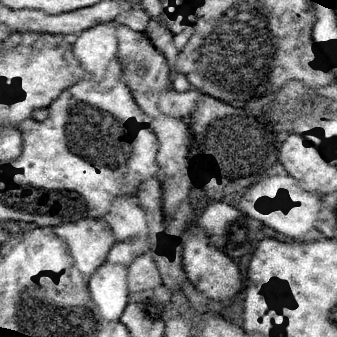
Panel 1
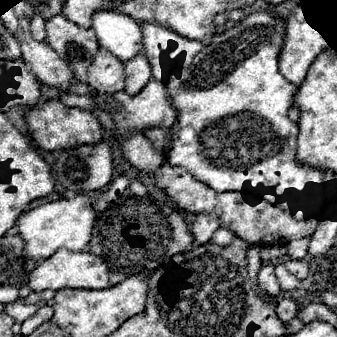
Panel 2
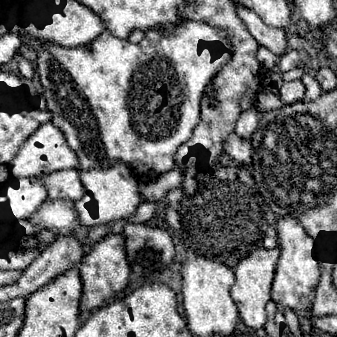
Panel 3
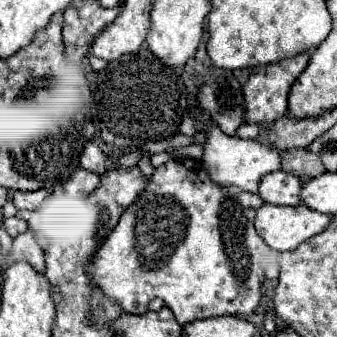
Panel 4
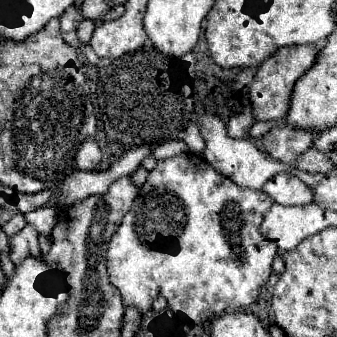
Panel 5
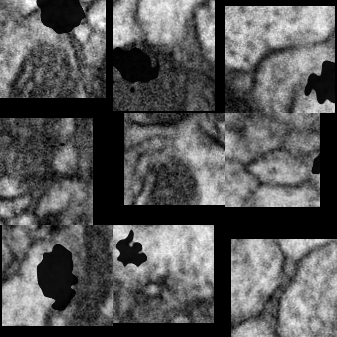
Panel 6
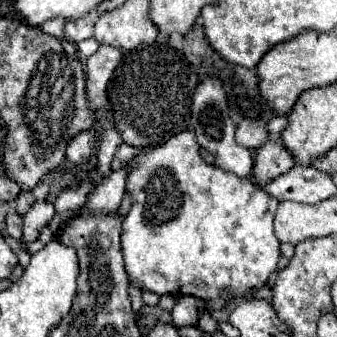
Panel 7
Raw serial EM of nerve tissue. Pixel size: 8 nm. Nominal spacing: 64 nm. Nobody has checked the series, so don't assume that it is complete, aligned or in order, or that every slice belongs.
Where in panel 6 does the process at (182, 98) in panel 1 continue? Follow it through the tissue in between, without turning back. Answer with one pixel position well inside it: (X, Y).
(65, 159)

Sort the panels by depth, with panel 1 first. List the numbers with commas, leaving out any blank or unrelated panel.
1, 2, 3, 4, 5, 6, 7

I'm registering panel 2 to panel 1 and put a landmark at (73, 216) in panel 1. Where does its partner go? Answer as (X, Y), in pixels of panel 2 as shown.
(201, 67)

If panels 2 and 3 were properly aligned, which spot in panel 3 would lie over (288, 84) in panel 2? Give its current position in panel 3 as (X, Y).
(106, 36)

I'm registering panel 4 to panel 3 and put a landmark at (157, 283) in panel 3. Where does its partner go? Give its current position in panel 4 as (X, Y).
(219, 65)

